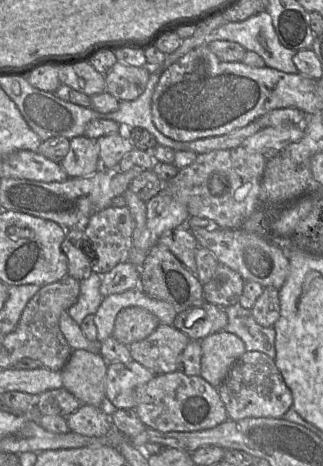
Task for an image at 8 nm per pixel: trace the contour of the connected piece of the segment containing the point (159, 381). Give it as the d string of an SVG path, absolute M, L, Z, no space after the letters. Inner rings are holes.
M181 371L154 376L135 390L134 410L148 428L160 432L194 432L207 430L229 419L218 388L200 375L187 376Z

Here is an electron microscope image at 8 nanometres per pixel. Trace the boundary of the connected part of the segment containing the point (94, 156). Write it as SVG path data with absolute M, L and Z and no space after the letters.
M78 136L70 141L70 149L61 162L68 178L88 177L100 167L98 141L86 136Z

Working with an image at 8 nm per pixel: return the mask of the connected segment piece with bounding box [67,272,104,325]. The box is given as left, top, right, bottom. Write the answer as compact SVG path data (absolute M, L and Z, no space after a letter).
M92 272L89 277L80 281L80 293L77 301L67 310L70 317L77 323L81 324L87 315L94 315L103 296L100 292L102 283L102 274Z

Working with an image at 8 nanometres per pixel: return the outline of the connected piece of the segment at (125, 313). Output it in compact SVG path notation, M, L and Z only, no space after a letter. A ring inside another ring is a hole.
M137 306L126 307L116 316L112 336L129 346L147 338L159 324L159 319L150 311Z

